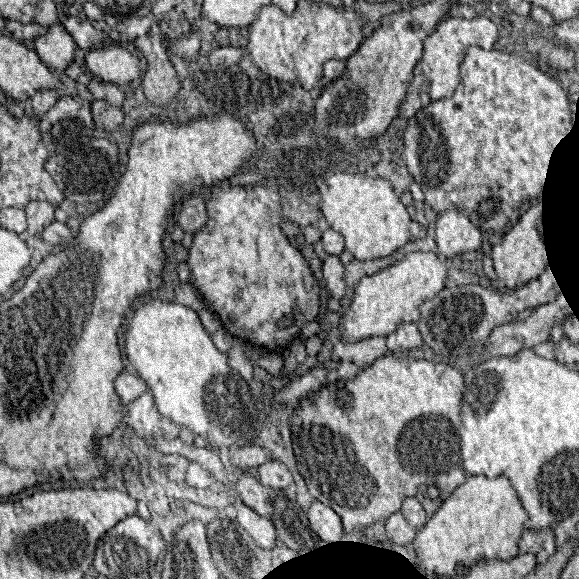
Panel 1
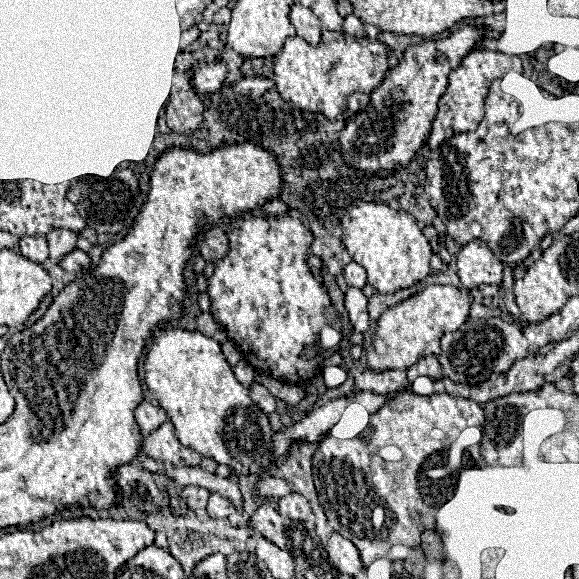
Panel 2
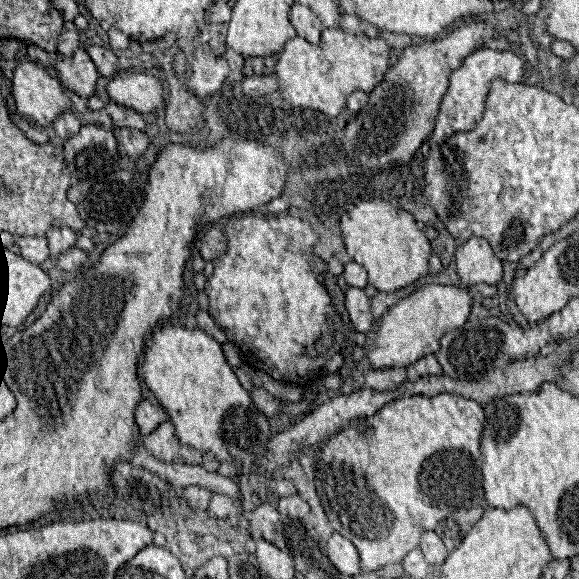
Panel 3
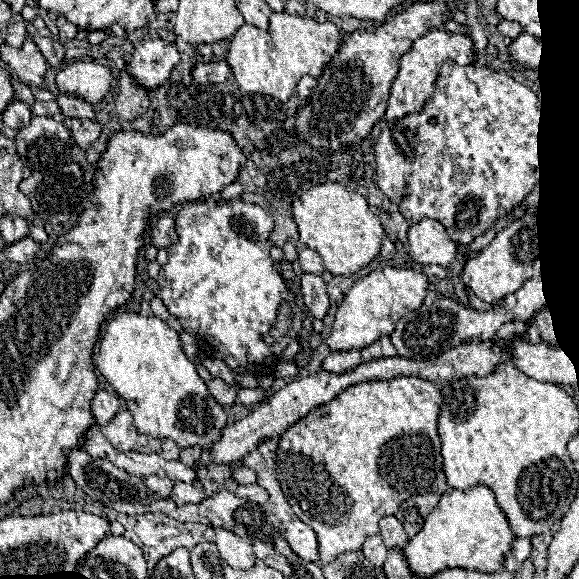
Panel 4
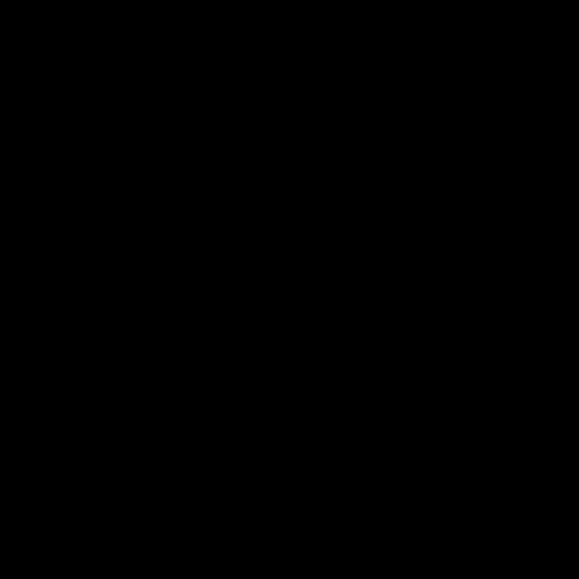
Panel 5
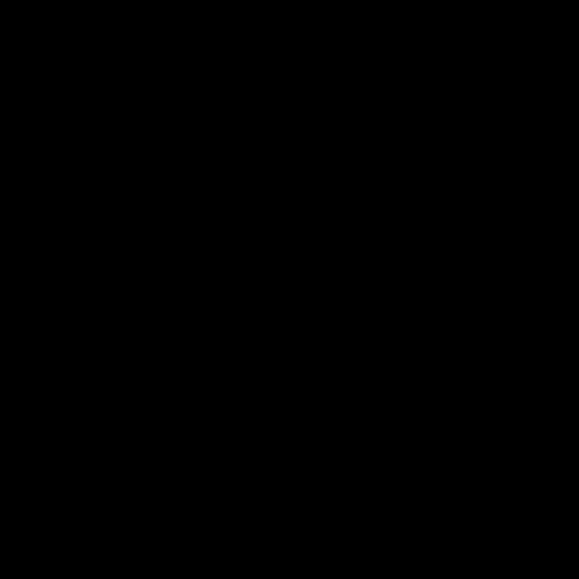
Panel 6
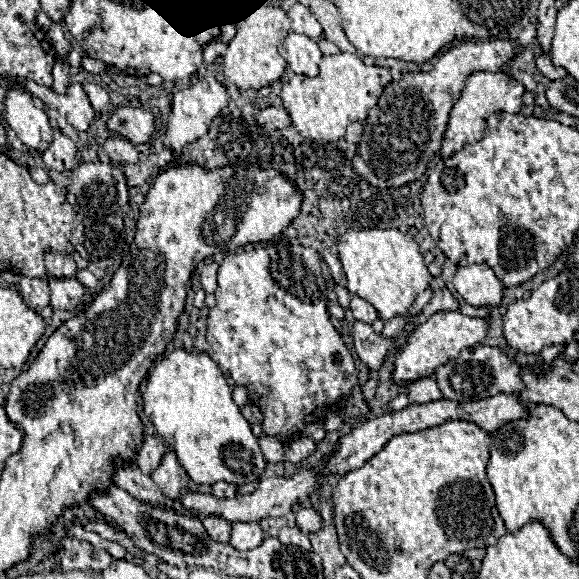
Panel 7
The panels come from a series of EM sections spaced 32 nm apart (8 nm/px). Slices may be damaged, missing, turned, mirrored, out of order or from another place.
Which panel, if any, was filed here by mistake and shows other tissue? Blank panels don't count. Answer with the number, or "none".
none

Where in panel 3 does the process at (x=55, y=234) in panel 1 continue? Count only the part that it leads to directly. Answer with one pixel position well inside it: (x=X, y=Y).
(x=69, y=261)

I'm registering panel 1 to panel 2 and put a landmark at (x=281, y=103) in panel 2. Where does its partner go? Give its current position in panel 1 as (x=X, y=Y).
(x=257, y=71)

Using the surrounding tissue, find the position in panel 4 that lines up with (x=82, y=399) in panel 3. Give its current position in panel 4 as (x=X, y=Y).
(x=39, y=391)

